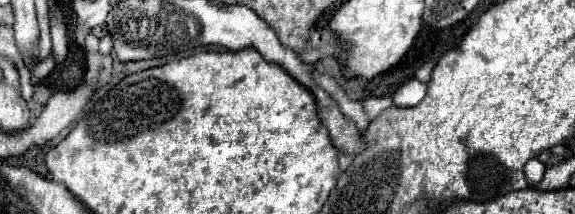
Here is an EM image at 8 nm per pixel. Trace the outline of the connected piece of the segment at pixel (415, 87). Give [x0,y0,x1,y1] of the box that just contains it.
[393,78,427,106]

